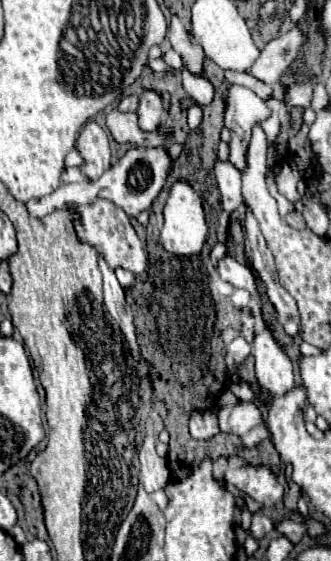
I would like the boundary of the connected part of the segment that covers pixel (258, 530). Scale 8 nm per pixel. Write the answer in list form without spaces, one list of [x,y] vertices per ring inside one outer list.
[[[254,515],[252,517],[252,525],[250,525],[250,535],[254,539],[262,539],[268,531],[272,529],[272,521],[264,515]]]

